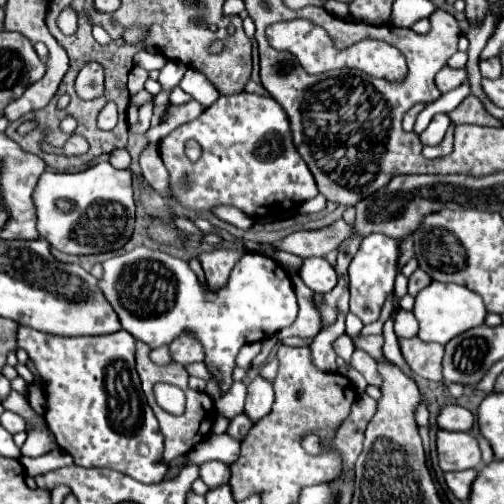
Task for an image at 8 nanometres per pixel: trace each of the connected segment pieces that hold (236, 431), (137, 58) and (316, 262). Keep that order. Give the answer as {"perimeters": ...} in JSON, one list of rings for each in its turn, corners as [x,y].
{"perimeters":[[[[242,412],[242,414],[238,414],[238,416],[234,416],[230,420],[230,426],[228,426],[226,434],[232,436],[232,438],[236,438],[238,442],[242,442],[248,436],[248,432],[252,430],[252,426],[254,426],[254,422]]],[[[146,51],[138,52],[133,58],[135,66],[142,67],[148,72],[152,70],[160,70],[165,66],[167,61],[168,59],[160,53],[151,54]]],[[[310,258],[304,260],[302,264],[304,270],[300,270],[300,278],[304,284],[316,292],[316,294],[326,294],[336,286],[336,272],[334,268],[326,262],[326,258]]]]}

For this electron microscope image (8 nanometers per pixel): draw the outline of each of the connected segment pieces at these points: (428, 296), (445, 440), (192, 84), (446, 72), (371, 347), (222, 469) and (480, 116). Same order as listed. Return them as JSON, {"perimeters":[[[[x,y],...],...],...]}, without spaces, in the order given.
{"perimeters":[[[[432,282],[424,290],[418,292],[412,314],[416,316],[416,320],[420,324],[418,338],[422,342],[446,344],[454,336],[458,336],[458,334],[474,328],[474,326],[480,326],[484,322],[486,308],[482,304],[482,298],[478,294],[474,294],[472,290],[468,290],[466,286],[460,286],[454,282],[448,282],[448,284]]],[[[438,430],[436,450],[438,450],[438,464],[444,472],[480,468],[482,464],[478,442],[470,432]]],[[[194,68],[186,70],[186,74],[184,74],[184,78],[180,80],[178,86],[185,92],[190,92],[192,98],[202,102],[202,106],[206,106],[206,108],[220,96],[218,90],[214,90],[214,86],[208,82],[208,78]]],[[[444,66],[444,68],[436,74],[436,86],[440,88],[440,92],[450,92],[450,90],[458,88],[466,78],[468,78],[468,74],[466,74],[464,68],[454,70],[454,68],[450,68],[450,66]]],[[[356,334],[356,336],[350,336],[354,346],[368,352],[372,358],[382,358],[382,344],[384,344],[384,336],[362,336],[362,334]]],[[[212,460],[212,462],[206,462],[200,466],[200,478],[204,480],[204,484],[208,488],[216,488],[216,486],[228,484],[230,468],[218,460]]],[[[466,96],[460,106],[456,110],[450,112],[450,118],[454,124],[460,124],[460,122],[472,122],[472,124],[480,124],[480,126],[502,126],[500,120],[492,118],[484,106],[480,104],[478,98],[474,96]]]]}

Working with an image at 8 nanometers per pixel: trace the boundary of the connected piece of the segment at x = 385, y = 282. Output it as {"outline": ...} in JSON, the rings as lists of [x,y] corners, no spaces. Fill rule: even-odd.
{"outline":[[[370,234],[362,240],[356,256],[350,262],[350,312],[356,314],[364,324],[372,324],[380,318],[382,304],[386,296],[394,290],[396,278],[396,260],[398,260],[398,240],[390,240],[388,236]]]}

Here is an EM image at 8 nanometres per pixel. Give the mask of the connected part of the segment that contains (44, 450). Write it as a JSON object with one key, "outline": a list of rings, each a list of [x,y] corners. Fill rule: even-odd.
{"outline":[[[40,430],[40,432],[30,432],[22,450],[22,456],[30,456],[30,458],[38,458],[42,454],[48,454],[50,450],[54,450],[54,436],[50,436],[50,430]]]}

